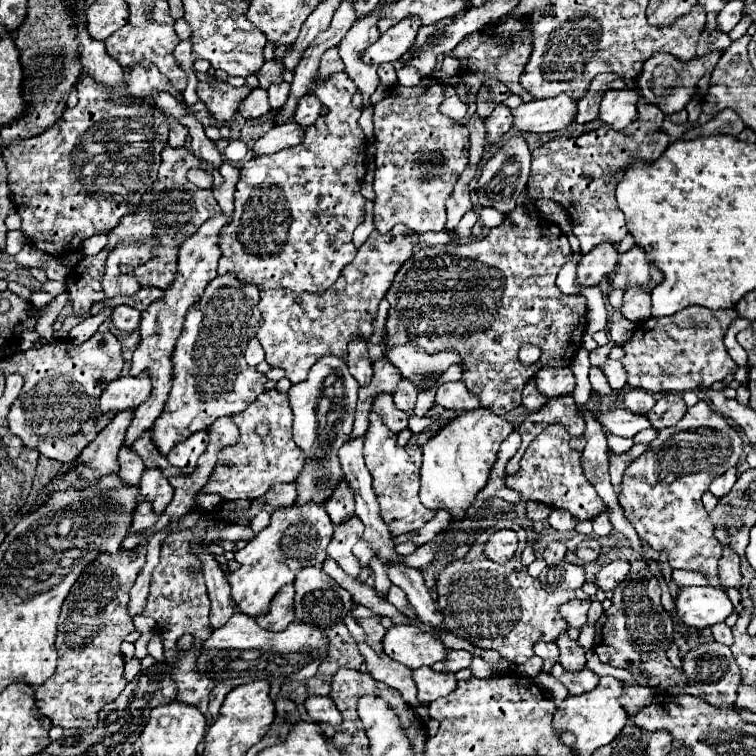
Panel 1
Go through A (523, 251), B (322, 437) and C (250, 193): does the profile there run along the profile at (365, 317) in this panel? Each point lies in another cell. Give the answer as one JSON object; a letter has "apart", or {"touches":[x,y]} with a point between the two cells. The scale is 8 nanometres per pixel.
{"A":{"touches":[392,282]},"B":{"touches":[315,363]},"C":{"touches":[314,292]}}

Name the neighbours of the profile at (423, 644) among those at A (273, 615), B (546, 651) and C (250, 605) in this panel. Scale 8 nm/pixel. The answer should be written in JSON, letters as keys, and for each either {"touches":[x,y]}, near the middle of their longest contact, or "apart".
{"A":"apart","B":"apart","C":"apart"}

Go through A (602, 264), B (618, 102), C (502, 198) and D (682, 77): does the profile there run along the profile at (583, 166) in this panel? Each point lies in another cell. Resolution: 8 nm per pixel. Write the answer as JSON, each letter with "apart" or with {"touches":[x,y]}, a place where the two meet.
{"A":{"touches":[599,244]},"B":{"touches":[629,123]},"C":{"touches":[529,169]},"D":{"touches":[655,106]}}

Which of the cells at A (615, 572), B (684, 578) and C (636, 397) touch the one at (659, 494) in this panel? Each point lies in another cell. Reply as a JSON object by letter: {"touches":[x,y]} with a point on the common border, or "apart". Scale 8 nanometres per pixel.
{"A":"apart","B":{"touches":[696,571]},"C":"apart"}

